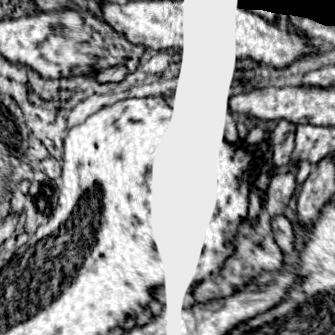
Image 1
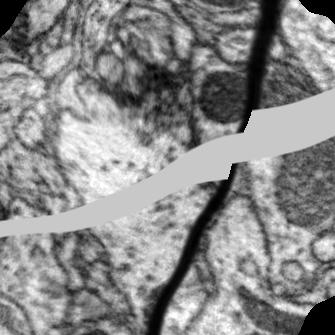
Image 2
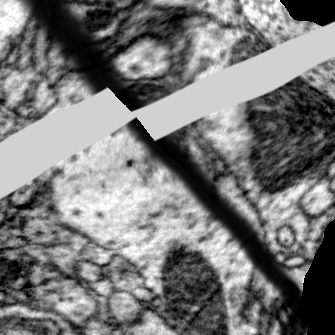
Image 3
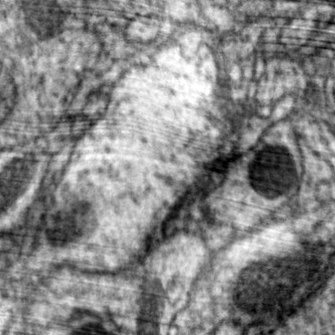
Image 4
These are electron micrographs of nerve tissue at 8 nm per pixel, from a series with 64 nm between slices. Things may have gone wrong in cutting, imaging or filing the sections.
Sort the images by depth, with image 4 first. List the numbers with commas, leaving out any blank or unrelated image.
4, 2, 3, 1

